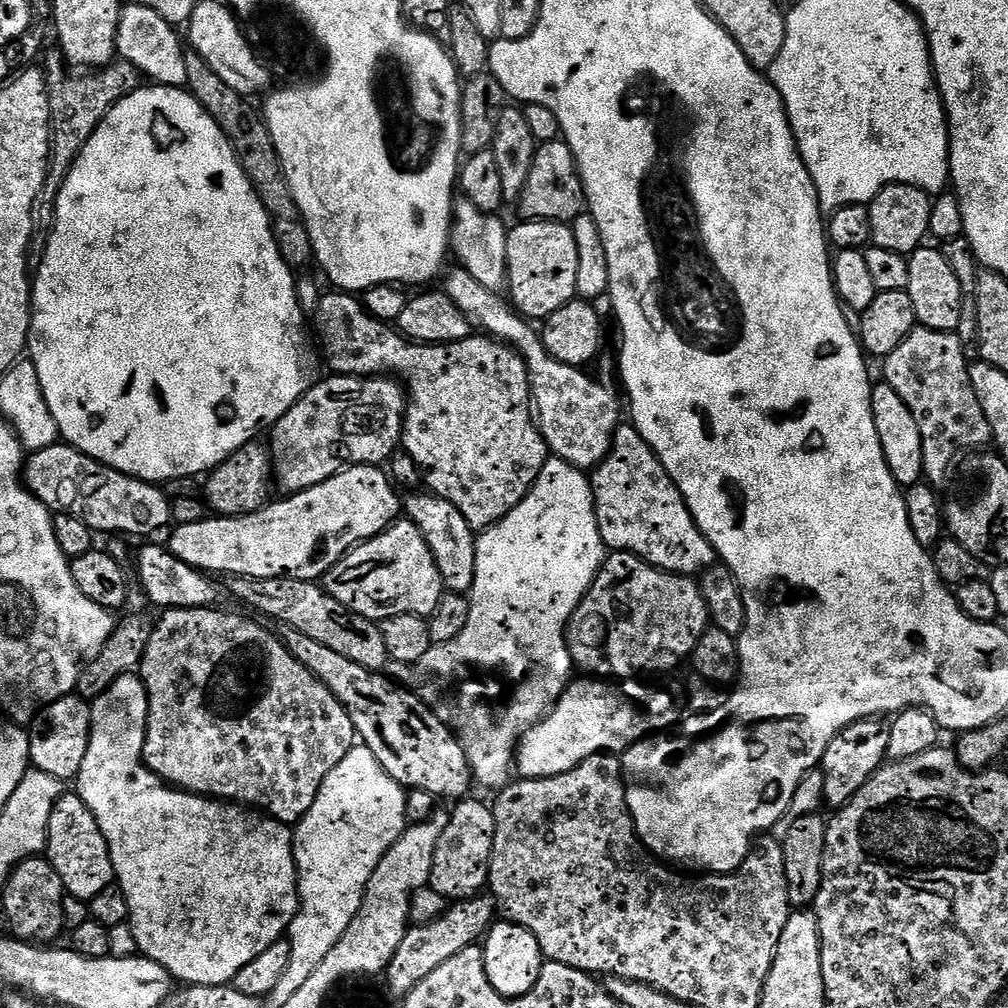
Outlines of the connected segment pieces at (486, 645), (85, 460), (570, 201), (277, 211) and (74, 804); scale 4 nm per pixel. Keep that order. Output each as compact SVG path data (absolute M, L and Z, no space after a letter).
M550 458L546 466L542 466L542 474L538 474L536 485L528 491L526 498L506 514L498 523L491 528L485 528L476 537L476 553L478 554L478 566L474 570L474 586L470 593L472 609L470 619L466 621L462 634L445 644L433 644L432 648L423 656L418 658L416 664L394 664L389 663L386 672L393 680L404 685L419 696L421 702L430 706L438 718L457 738L466 750L468 760L472 764L472 775L475 783L484 788L499 790L509 783L514 776L514 765L516 762L516 746L527 728L537 724L551 712L555 704L560 703L560 697L567 693L573 683L574 665L572 655L568 649L568 624L572 621L572 615L578 610L582 598L590 590L594 578L600 572L600 567L606 559L604 539L598 530L598 518L596 517L596 503L592 493L592 481L586 475L585 469L570 466L570 462Z
M57 442L51 444L49 448L31 453L25 459L22 479L28 492L34 494L34 498L41 500L48 507L49 513L78 518L78 522L86 522L86 526L94 534L114 532L110 534L119 534L124 538L129 538L128 536L152 538L155 537L152 536L155 532L162 531L164 527L167 529L173 523L172 501L160 486L114 470L110 466L100 463L99 460L90 458L84 452L78 451L70 444Z
M563 138L537 147L534 166L530 166L530 178L526 178L518 207L525 221L555 220L557 224L575 222L585 211L584 183L580 177L580 167Z
M191 50L185 51L186 58L186 88L193 98L218 122L222 134L230 142L230 146L236 155L236 161L242 166L242 170L250 178L262 206L266 206L266 214L272 220L272 233L278 242L278 250L282 258L288 263L288 267L299 270L303 264L312 264L312 243L310 234L304 225L302 214L290 194L290 186L286 182L286 174L280 165L278 150L274 150L274 138L270 138L270 130L264 122L263 115L256 112L247 104L245 93L234 90L210 70L210 66Z
M65 791L52 808L46 859L54 866L58 878L62 878L65 893L74 898L87 902L113 887L116 871L108 843L94 814L75 791Z

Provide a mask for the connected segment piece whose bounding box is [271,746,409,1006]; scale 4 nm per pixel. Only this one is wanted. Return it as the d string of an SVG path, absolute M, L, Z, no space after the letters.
M354 746L326 774L322 786L318 790L318 798L314 798L314 806L304 815L303 820L294 828L294 851L296 854L296 875L298 877L298 891L300 894L300 908L288 926L286 939L290 946L290 962L286 962L286 974L282 974L282 982L272 991L271 999L277 1000L282 1006L292 997L294 990L302 986L302 982L310 979L310 974L318 970L322 958L338 946L338 938L346 934L346 926L358 914L358 906L362 906L364 887L370 882L370 874L382 862L386 850L398 842L409 822L406 818L406 804L408 792L374 758L369 748Z

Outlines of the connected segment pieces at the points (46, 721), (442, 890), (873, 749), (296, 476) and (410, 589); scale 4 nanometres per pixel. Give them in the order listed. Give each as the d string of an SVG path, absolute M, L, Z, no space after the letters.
M78 695L64 696L61 700L47 705L36 717L30 728L28 745L30 754L28 759L31 767L42 774L50 774L54 778L65 782L75 781L76 775L82 770L82 758L86 758L86 746L90 742L90 730L92 729L92 705L89 701Z
M465 798L453 807L456 809L451 809L448 825L438 838L438 850L434 850L434 870L430 874L430 886L448 902L470 900L488 888L490 858L494 850L494 814L487 803L484 805L482 801L472 799Z
M880 718L859 720L838 733L834 742L826 746L824 757L818 765L819 771L824 773L824 804L832 807L832 810L845 808L850 798L854 798L854 794L858 794L858 790L870 782L873 774L884 767L889 746L890 730Z
M329 375L327 378L321 379L312 385L311 390L300 399L293 408L286 410L286 414L282 419L273 424L270 429L272 435L272 444L270 443L270 468L274 473L274 484L284 491L284 494L295 494L305 492L308 488L318 486L323 480L329 480L331 476L338 472L343 472L345 468L353 464L374 464L383 465L383 460L388 460L395 454L396 448L401 447L402 437L404 435L404 413L406 411L406 392L403 387L395 379L392 378L365 378L362 376L337 376Z
M407 518L397 519L389 528L377 531L376 535L344 553L344 557L337 560L336 565L322 577L322 587L330 594L330 598L342 602L342 606L354 610L354 614L362 614L362 618L377 622L394 618L394 614L418 614L427 618L434 614L434 610L438 610L438 602L446 595L442 574L438 574L434 554L426 538L422 538L422 530Z

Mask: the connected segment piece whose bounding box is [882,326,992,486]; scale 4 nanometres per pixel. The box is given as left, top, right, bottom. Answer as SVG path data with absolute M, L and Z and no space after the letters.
M916 327L909 334L906 342L894 350L894 354L883 357L883 383L894 386L906 406L910 406L910 414L914 414L914 422L918 422L918 431L922 434L922 458L927 483L940 486L940 483L953 471L954 465L965 454L973 450L983 449L992 444L990 422L986 422L986 414L982 414L982 406L978 406L978 394L974 394L974 386L968 373L969 357L964 357L966 346L960 341L956 332L939 332L929 328Z

